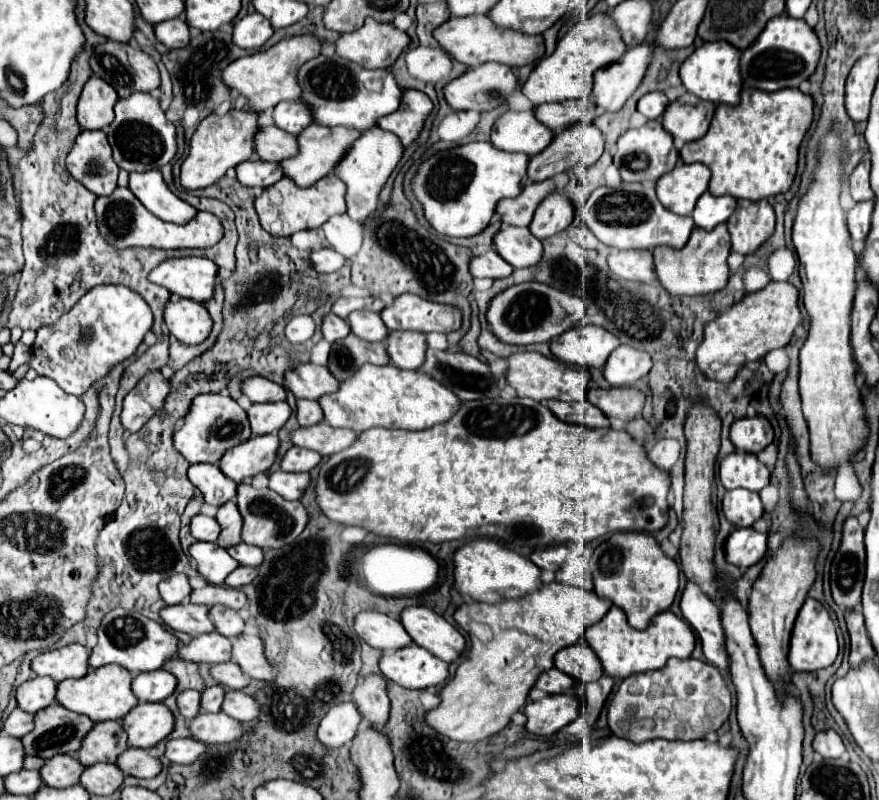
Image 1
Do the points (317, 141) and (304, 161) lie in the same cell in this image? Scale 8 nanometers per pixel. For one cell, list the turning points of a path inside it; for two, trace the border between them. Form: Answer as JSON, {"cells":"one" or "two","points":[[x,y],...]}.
{"cells":"one","points":[[310,151]]}

